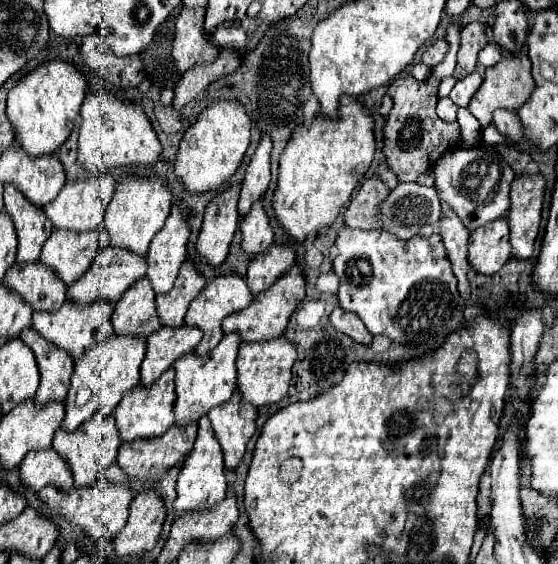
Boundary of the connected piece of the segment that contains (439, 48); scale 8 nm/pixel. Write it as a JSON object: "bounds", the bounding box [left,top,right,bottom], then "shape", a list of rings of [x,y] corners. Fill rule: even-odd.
{"bounds":[421,39,447,67],"shape":[[[437,39],[431,47],[427,47],[427,51],[421,57],[421,63],[425,63],[427,67],[435,67],[437,63],[443,61],[445,53],[447,53],[447,41],[445,39]]]}

